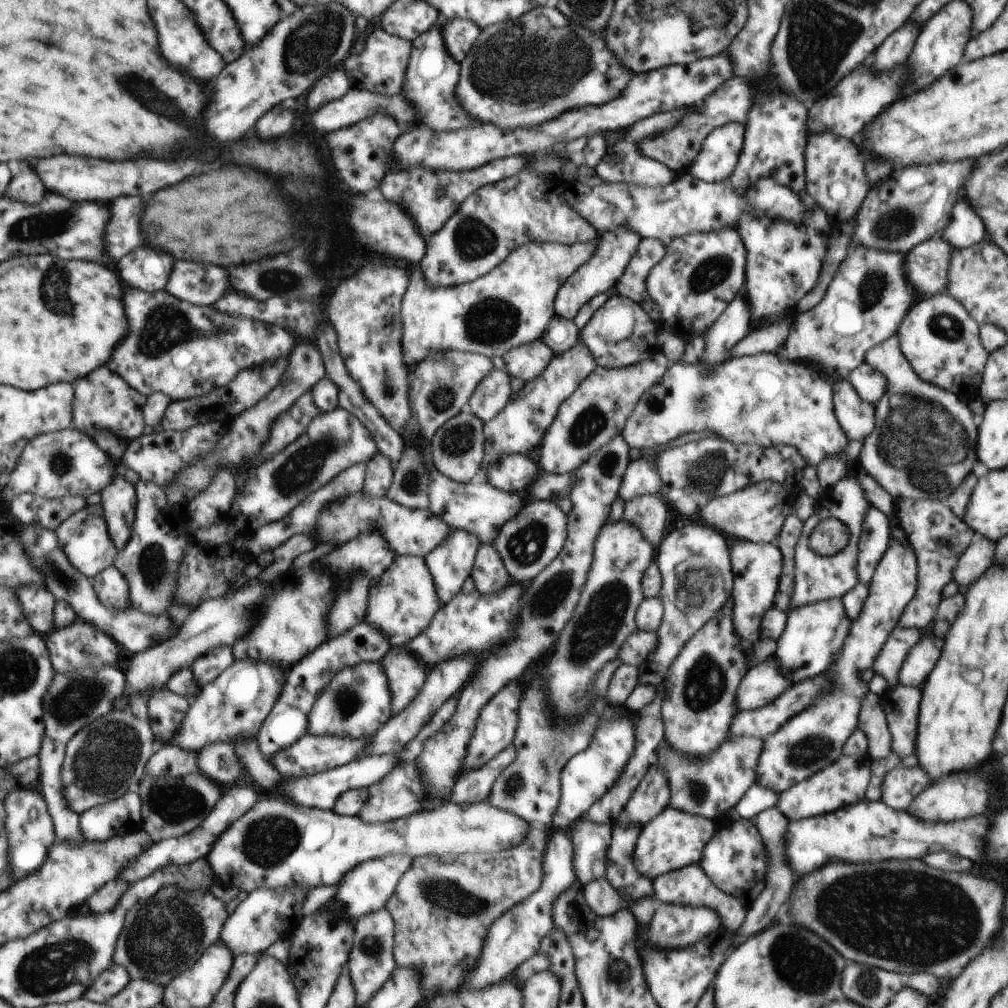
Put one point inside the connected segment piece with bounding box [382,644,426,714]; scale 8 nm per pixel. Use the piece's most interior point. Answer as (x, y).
(406, 676)

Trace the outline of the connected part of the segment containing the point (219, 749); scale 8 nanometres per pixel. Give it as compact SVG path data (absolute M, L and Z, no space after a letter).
M214 742L212 746L208 744L206 748L202 748L197 752L198 768L202 775L206 774L210 780L222 784L222 786L230 786L232 782L236 782L236 778L240 776L242 764L236 758L234 746L232 744L224 744L224 742Z

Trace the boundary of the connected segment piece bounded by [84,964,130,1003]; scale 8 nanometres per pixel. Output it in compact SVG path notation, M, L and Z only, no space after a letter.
M110 964L109 968L106 968L105 972L102 972L92 984L90 988L86 990L86 1000L94 1001L97 1003L106 1002L117 996L118 992L121 992L126 988L126 984L130 983L129 972L126 972L126 968L122 968L118 964Z

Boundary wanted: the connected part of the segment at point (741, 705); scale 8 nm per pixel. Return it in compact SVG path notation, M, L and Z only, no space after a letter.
M772 655L766 662L750 668L742 678L736 690L734 704L738 712L756 710L774 702L791 685L792 682L784 676L784 672L780 670L776 658Z

